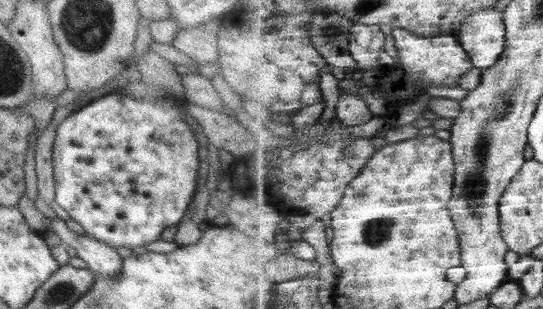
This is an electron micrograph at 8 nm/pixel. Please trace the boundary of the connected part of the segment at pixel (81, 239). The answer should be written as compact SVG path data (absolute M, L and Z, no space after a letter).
M61 218L49 221L47 232L57 235L62 243L76 249L77 256L86 262L87 268L100 276L115 276L120 273L123 258L115 247L90 239L86 235L73 233Z

